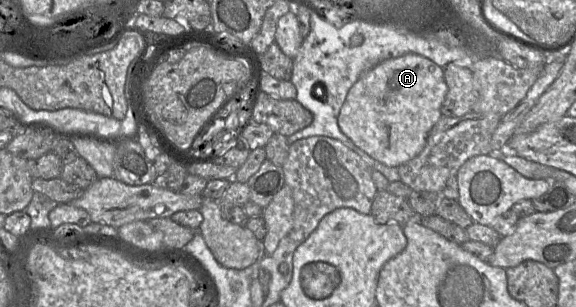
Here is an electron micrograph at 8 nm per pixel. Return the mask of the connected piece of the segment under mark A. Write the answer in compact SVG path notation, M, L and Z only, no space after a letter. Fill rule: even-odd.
M413 53L390 58L363 73L350 88L338 115L338 126L342 133L371 158L388 167L398 168L424 149L429 132L442 117L441 106L447 92L444 68L433 61Z

